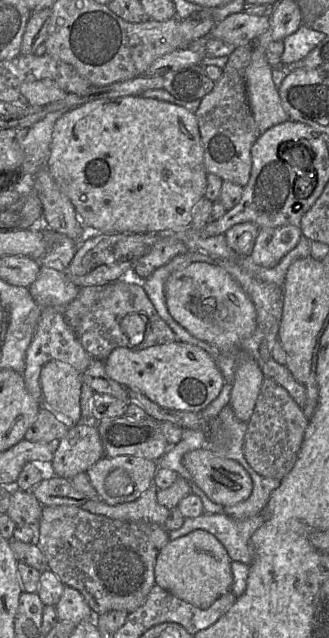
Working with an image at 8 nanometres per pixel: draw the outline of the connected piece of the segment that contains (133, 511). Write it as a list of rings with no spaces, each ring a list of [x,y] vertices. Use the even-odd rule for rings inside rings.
[[[153,482],[135,501],[109,505],[102,500],[88,500],[81,508],[120,521],[142,521],[164,526],[169,509],[158,503],[157,491],[158,488]]]

